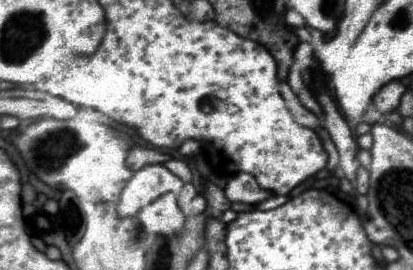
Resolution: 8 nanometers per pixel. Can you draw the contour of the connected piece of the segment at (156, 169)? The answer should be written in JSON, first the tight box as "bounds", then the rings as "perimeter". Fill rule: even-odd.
{"bounds":[117,163,181,217],"perimeter":[[[161,163],[145,165],[135,171],[125,185],[123,195],[117,203],[117,211],[121,217],[133,217],[139,209],[169,191],[181,191],[181,179]]]}

